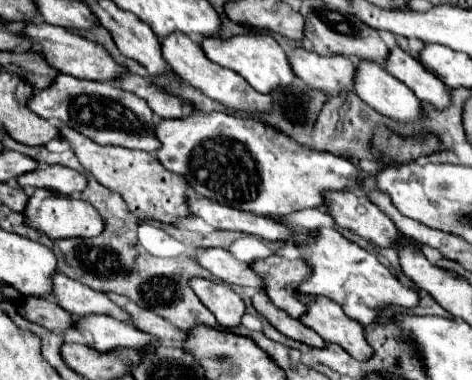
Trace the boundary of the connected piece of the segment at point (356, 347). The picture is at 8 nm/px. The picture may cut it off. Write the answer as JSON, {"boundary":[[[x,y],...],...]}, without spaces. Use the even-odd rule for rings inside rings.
{"boundary":[[[301,294],[301,298],[309,308],[309,312],[299,318],[305,326],[315,330],[325,342],[339,344],[355,360],[369,360],[373,356],[373,348],[365,340],[365,328],[351,320],[335,302],[305,294]]]}

